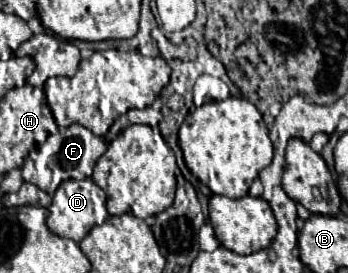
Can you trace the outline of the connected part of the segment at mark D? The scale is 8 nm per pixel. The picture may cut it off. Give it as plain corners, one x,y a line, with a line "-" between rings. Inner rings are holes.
65,180
55,196
53,204
49,206
49,216
47,216
47,226
53,234
61,238
71,238
75,242
81,242
85,234
95,226
103,224
107,220
107,208
105,208
105,192
91,180

